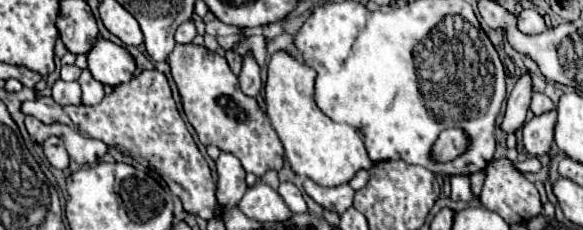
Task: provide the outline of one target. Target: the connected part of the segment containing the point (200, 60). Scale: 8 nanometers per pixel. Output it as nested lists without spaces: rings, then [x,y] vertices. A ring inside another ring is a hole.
[[[176,44],[168,62],[182,98],[182,110],[204,146],[214,144],[224,152],[232,152],[242,162],[242,168],[256,176],[282,168],[284,148],[280,138],[260,110],[256,98],[250,98],[240,90],[238,78],[232,74],[224,56],[204,46]]]

